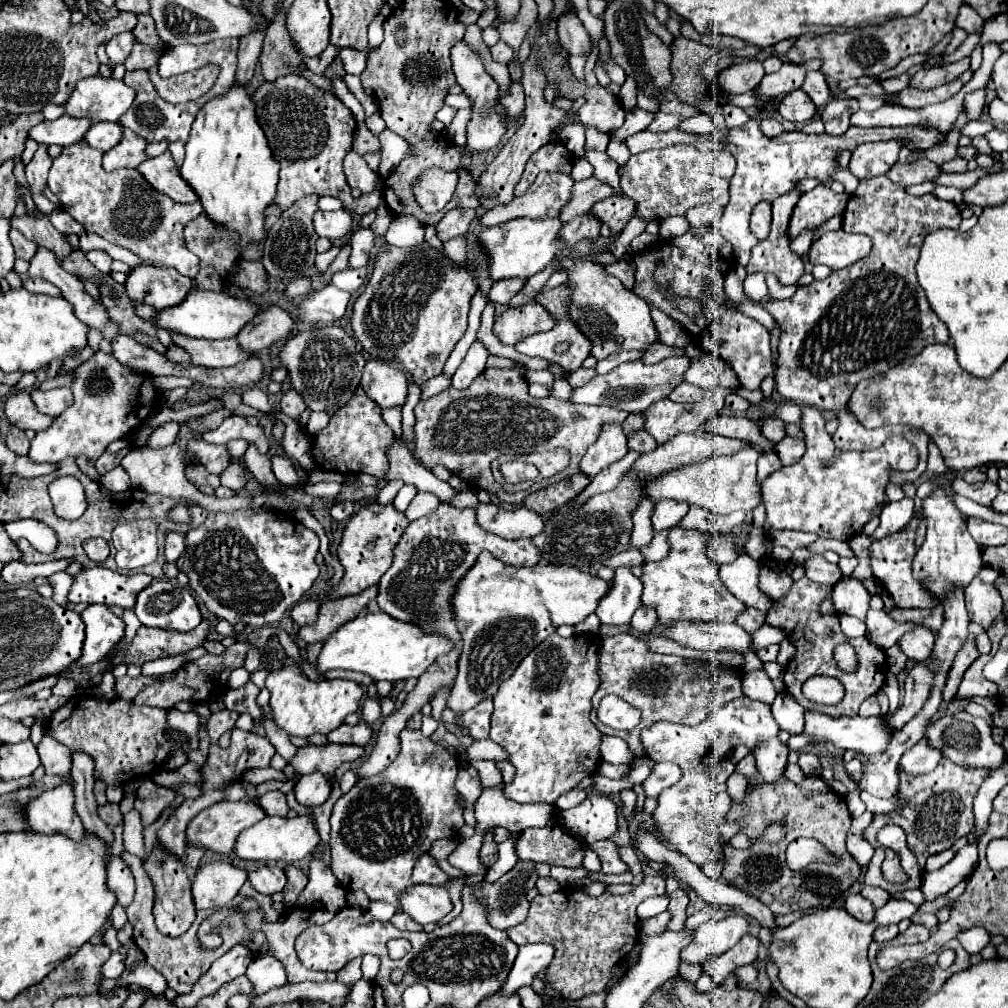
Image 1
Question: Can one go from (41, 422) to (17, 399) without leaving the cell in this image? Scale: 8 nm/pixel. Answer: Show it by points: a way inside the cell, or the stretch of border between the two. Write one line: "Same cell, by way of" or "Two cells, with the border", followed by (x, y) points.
Same cell, by way of (27, 416)

